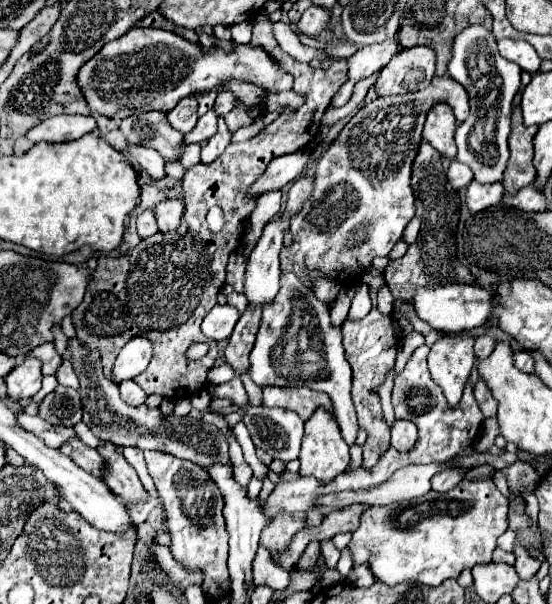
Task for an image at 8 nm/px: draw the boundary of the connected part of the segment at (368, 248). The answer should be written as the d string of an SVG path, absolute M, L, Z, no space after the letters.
M449 75L433 77L431 85L419 93L407 93L397 97L379 97L357 111L351 121L343 127L339 137L331 143L327 153L319 159L315 171L315 189L311 201L303 205L303 211L294 217L290 224L293 245L281 251L281 267L295 271L305 279L303 269L319 269L327 277L347 283L357 283L361 271L371 265L371 259L377 255L387 255L393 245L401 239L407 223L413 219L413 189L411 189L411 163L417 155L421 129L427 111L435 103L447 103L453 107L457 121L467 119L469 97L467 91L455 83Z

